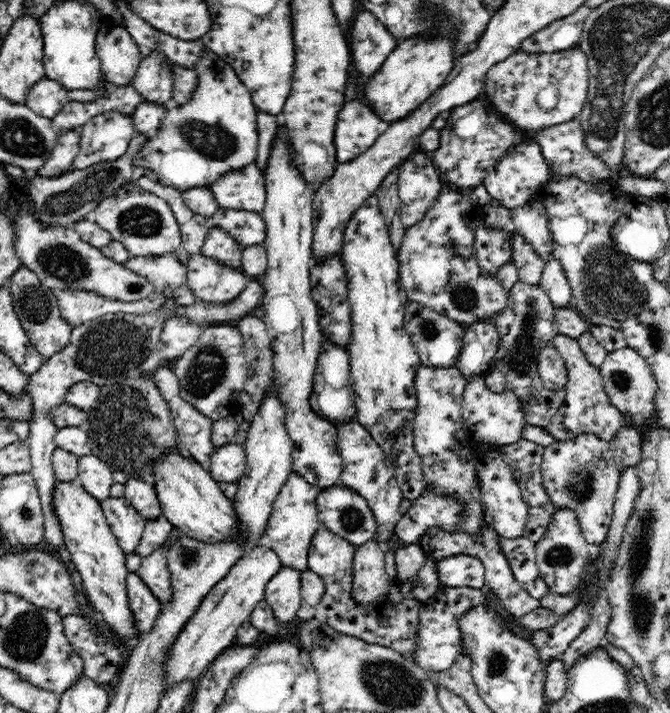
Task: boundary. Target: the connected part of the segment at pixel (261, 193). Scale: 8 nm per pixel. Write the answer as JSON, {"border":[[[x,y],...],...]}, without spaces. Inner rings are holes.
{"border":[[[255,163],[226,172],[226,175],[214,181],[210,188],[221,208],[243,209],[256,213],[261,213],[264,209],[267,198],[265,179]]]}

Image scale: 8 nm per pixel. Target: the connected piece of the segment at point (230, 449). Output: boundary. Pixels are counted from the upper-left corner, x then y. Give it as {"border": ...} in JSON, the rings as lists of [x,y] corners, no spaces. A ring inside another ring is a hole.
{"border":[[[226,443],[214,448],[209,471],[214,480],[237,483],[246,470],[247,459],[243,445]]]}

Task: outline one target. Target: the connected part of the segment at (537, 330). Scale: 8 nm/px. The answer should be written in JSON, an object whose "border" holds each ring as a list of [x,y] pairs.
{"border":[[[518,280],[507,292],[507,305],[492,320],[500,335],[500,344],[494,355],[492,368],[498,369],[506,379],[505,390],[514,393],[523,403],[526,425],[547,428],[552,422],[558,408],[562,406],[565,389],[548,390],[542,382],[537,369],[540,351],[552,346],[554,336],[558,336],[555,313],[558,308],[550,297],[535,284],[526,284]]]}

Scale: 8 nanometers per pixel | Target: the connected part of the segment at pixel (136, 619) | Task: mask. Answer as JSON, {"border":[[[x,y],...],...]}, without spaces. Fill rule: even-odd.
{"border":[[[137,573],[128,574],[126,586],[127,604],[133,614],[133,627],[141,638],[154,626],[161,611],[161,604]]]}

